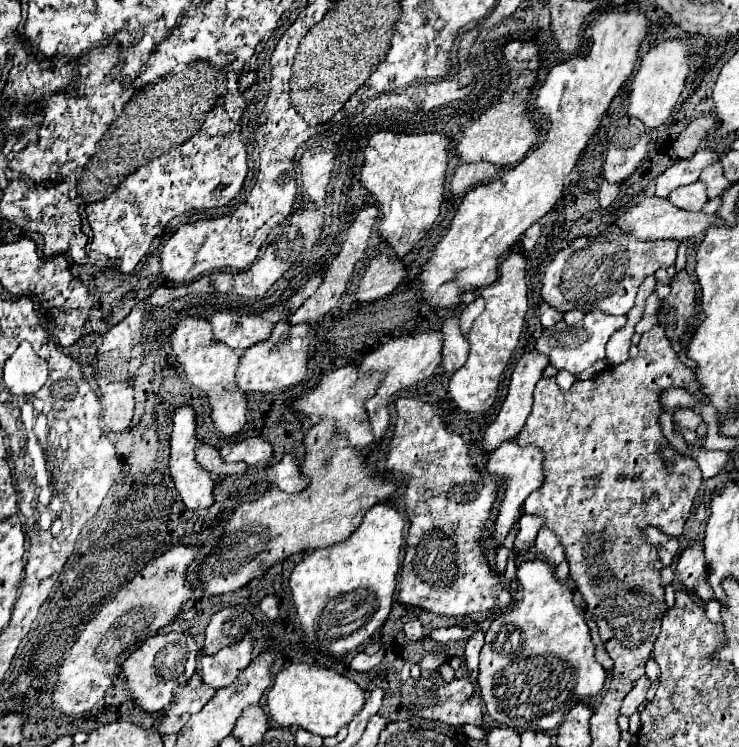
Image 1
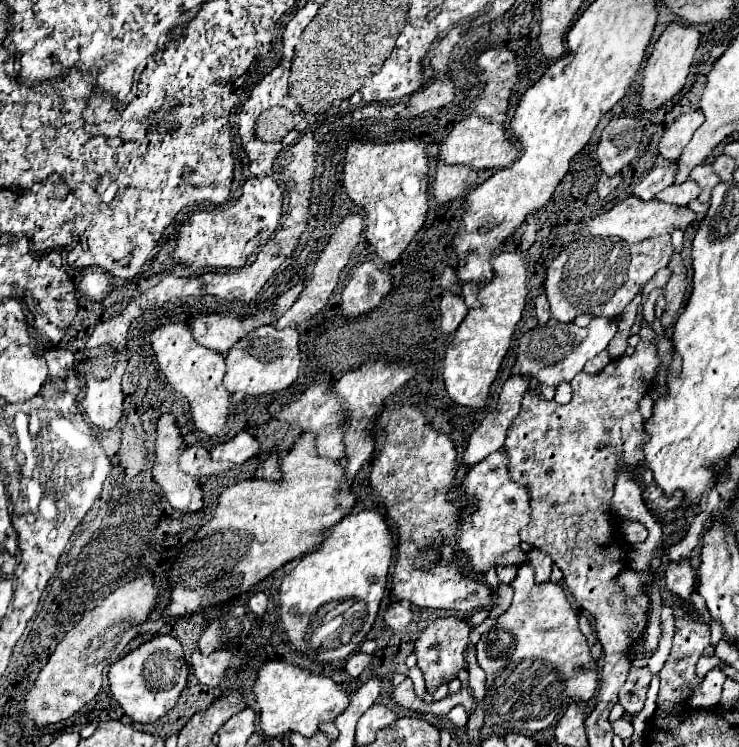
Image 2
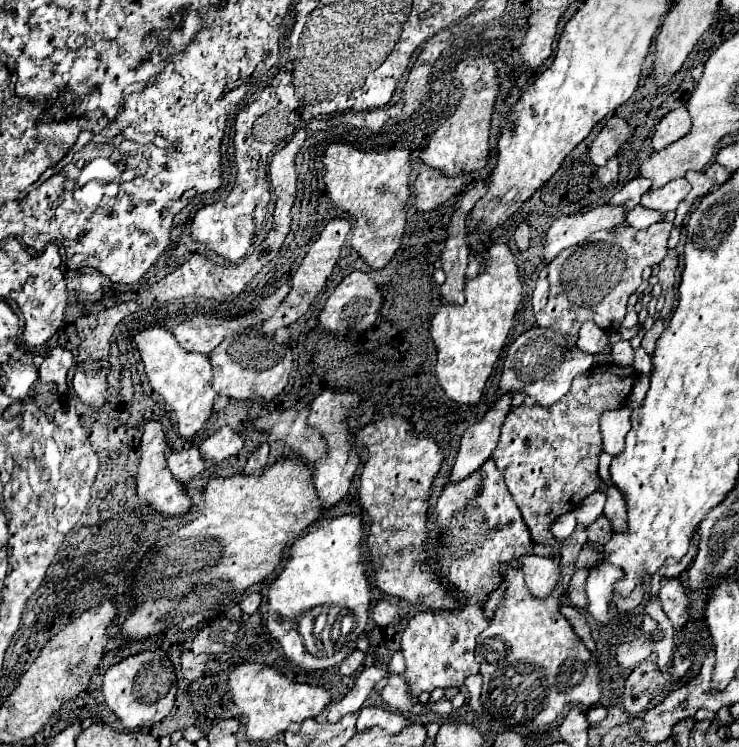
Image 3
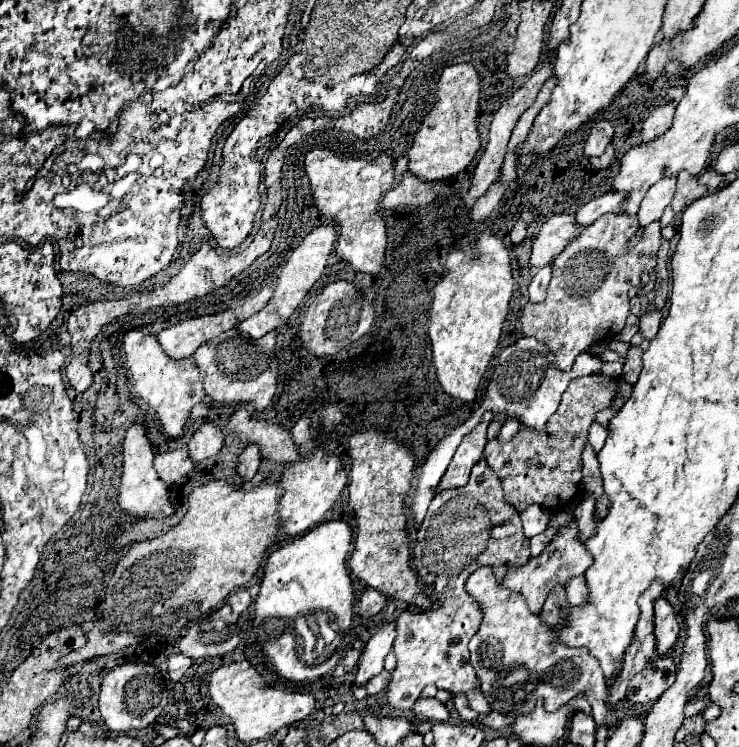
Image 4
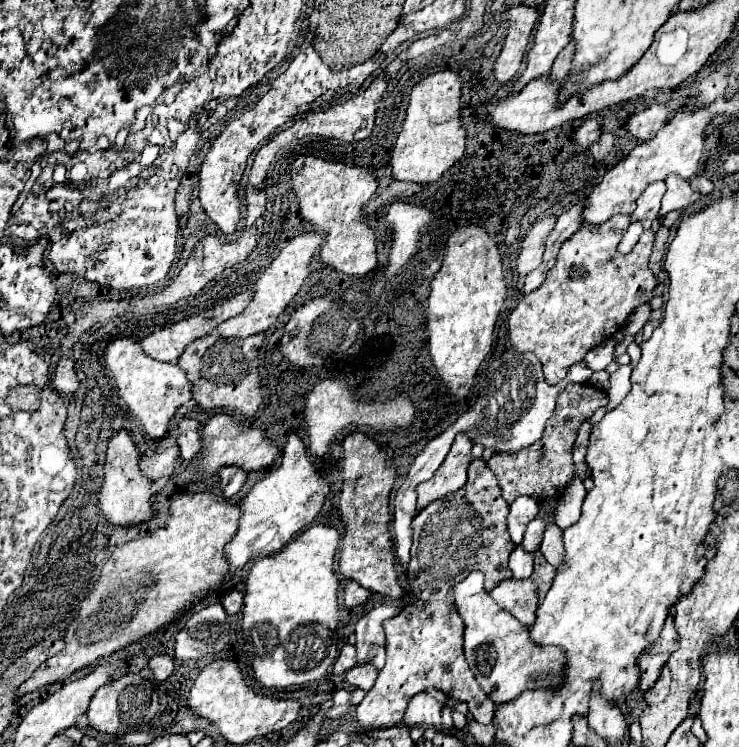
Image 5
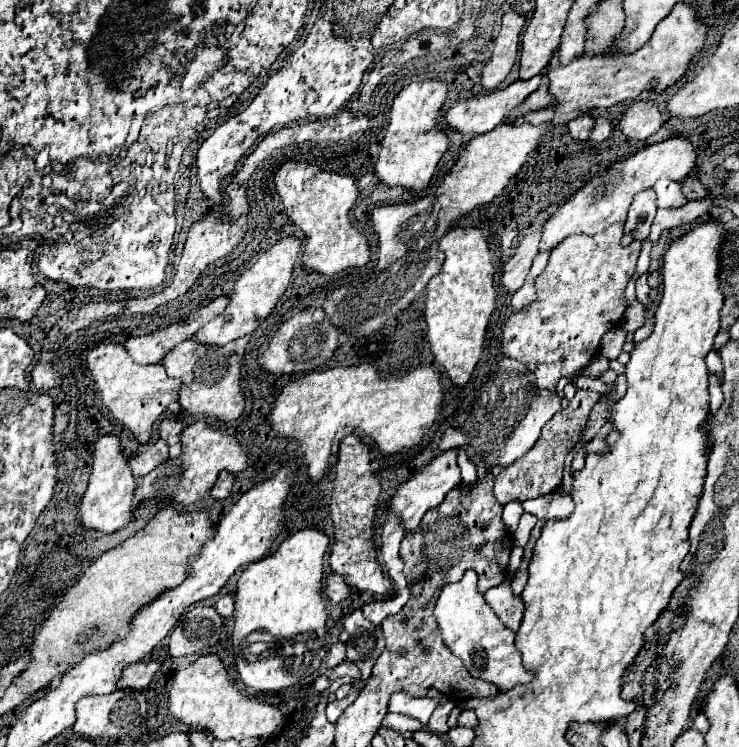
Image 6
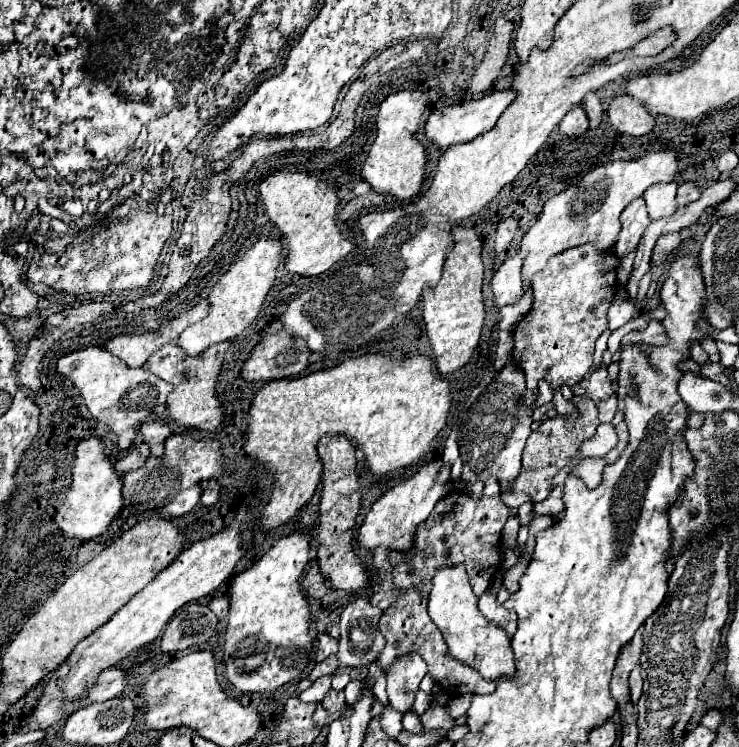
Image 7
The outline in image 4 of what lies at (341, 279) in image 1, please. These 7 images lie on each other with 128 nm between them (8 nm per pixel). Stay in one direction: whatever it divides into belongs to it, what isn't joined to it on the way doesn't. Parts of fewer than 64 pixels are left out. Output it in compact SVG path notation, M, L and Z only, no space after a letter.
M324 224L324 226L318 226L316 230L308 232L308 236L304 236L304 240L300 240L300 244L290 252L290 258L280 266L280 272L278 272L276 282L274 282L274 296L268 300L268 304L260 312L256 312L248 320L240 322L236 326L238 332L248 334L250 338L260 338L266 332L274 330L276 326L286 324L288 318L290 318L290 314L298 308L298 304L302 302L302 298L308 294L308 290L314 286L314 282L318 280L318 276L326 268L328 256L334 250L334 244L336 244L334 224Z

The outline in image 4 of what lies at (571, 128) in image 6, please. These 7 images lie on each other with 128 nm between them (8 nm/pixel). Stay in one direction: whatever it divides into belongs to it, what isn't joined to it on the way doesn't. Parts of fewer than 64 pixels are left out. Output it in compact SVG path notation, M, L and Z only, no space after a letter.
M598 120L592 124L592 130L584 142L584 154L586 156L600 156L604 154L606 144L612 140L614 136L614 128L612 122L608 120Z

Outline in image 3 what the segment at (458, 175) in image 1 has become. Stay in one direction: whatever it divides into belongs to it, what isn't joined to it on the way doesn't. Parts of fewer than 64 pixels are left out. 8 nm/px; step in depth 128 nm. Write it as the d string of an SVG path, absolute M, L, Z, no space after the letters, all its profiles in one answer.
M426 168L412 184L412 206L416 210L432 210L454 196L462 184L464 178L446 178L442 172Z

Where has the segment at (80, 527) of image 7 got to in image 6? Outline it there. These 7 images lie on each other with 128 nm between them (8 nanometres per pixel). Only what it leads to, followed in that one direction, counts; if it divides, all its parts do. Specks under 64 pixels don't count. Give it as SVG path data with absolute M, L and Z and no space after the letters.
M112 434L100 436L92 450L92 474L88 478L88 488L80 498L78 504L78 524L88 530L98 530L104 534L112 534L120 528L124 528L132 518L132 498L136 480L126 464L126 458L120 452L120 440Z

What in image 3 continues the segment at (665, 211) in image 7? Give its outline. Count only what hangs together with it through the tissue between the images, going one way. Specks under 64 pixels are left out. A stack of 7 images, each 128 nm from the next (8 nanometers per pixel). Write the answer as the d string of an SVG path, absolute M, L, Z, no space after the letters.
M690 170L690 172L686 174L686 180L688 180L690 186L692 186L692 190L688 192L688 196L684 198L688 204L694 204L696 200L700 200L702 196L706 196L706 194L714 188L714 182L708 180L708 178L704 176L704 172L694 172L694 170Z

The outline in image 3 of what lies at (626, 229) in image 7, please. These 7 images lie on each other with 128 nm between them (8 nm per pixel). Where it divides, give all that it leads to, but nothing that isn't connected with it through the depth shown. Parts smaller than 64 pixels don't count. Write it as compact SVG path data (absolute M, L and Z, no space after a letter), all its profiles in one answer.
M676 178L676 180L670 180L668 184L664 184L662 188L654 190L654 192L646 192L642 196L640 204L644 208L666 214L670 210L676 210L676 206L684 200L688 190L690 190L690 184L684 178Z

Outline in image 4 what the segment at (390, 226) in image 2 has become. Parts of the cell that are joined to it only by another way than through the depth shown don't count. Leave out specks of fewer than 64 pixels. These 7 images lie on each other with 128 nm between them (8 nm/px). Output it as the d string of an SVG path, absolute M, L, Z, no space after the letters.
M312 148L305 156L305 171L314 206L336 224L338 242L334 254L348 262L356 272L376 274L382 268L386 250L386 224L382 216L378 216L378 208L384 192L394 182L392 158L344 158L328 148Z

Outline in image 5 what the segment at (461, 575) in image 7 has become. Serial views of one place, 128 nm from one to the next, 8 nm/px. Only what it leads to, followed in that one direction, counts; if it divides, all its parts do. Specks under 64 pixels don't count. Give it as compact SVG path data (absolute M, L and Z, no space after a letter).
M470 572L466 580L454 586L454 608L464 620L464 658L474 672L478 684L494 700L494 704L514 700L520 692L530 688L558 686L558 682L562 680L564 652L556 646L540 648L532 644L528 628L522 626L514 616L504 612L484 590L482 572Z

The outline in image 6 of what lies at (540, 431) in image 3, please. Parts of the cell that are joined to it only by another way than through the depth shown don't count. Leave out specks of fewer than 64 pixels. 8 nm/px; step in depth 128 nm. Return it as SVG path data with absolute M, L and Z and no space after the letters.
M578 390L576 396L568 402L566 408L562 408L558 414L554 414L542 428L542 434L538 442L526 452L524 458L516 460L516 464L508 468L492 468L494 474L494 496L500 504L508 504L512 500L528 500L528 498L540 498L550 492L554 492L562 482L562 470L564 470L564 458L574 448L574 444L582 438L588 416L592 406L600 400L598 392L592 390Z

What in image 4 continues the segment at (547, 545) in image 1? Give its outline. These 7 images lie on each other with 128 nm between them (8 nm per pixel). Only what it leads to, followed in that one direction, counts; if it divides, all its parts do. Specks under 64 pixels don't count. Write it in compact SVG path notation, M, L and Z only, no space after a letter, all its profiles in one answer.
M572 518L568 524L564 524L560 530L558 530L558 536L562 540L562 546L560 544L550 544L544 548L544 552L538 556L538 558L532 558L526 566L522 568L512 568L512 572L508 572L508 576L504 578L502 586L508 588L508 590L514 590L514 592L520 592L524 596L524 602L528 604L530 612L532 614L540 614L542 610L542 604L546 600L546 596L550 594L552 586L558 582L558 584L566 584L570 576L580 576L584 574L584 570L592 564L592 556L588 556L586 548L582 546L582 542L578 540L578 524L576 524L576 518Z

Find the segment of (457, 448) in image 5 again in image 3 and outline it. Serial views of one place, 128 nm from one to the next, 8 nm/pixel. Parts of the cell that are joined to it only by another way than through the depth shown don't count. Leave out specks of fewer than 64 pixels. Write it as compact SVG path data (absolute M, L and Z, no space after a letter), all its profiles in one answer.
M512 394L502 396L486 412L486 416L480 422L476 422L474 426L470 426L464 432L464 436L460 440L460 450L458 450L458 456L456 456L456 464L454 464L452 474L450 474L452 484L468 478L472 472L476 472L490 458L492 450L496 448L504 418L510 410L510 400L512 400Z

